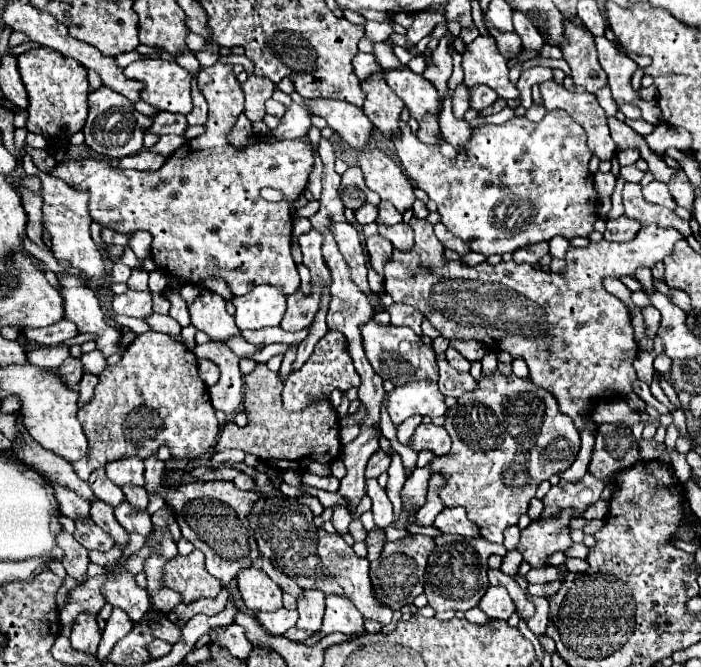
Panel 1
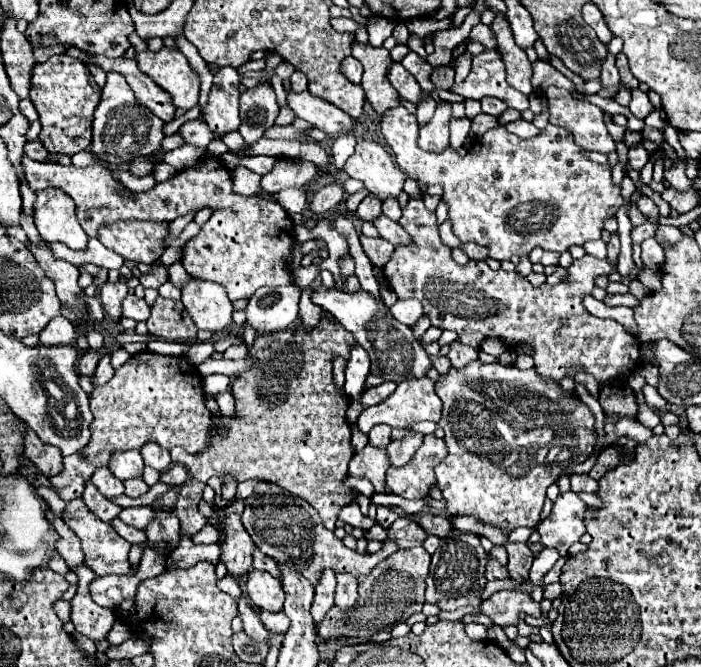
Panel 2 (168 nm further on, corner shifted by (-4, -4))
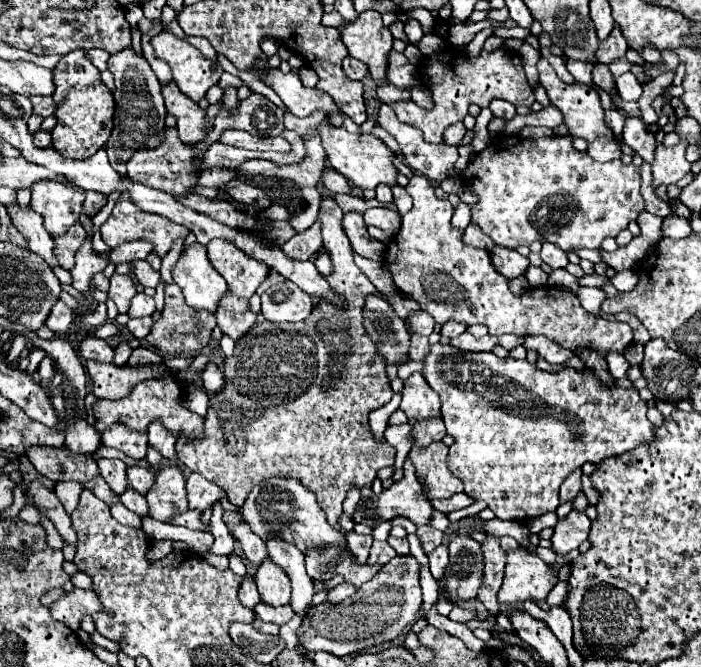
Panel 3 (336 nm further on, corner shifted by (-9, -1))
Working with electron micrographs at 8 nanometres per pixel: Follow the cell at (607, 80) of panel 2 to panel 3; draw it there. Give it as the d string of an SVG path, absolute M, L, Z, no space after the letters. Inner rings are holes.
M615 26L613 28L613 32L609 34L609 38L607 40L603 40L601 44L599 44L599 48L597 48L597 60L599 60L599 64L611 64L613 60L619 60L621 56L625 56L625 52L629 50L629 46L627 46L627 40L625 40L625 36L623 36L623 32L621 32L621 28L619 26Z

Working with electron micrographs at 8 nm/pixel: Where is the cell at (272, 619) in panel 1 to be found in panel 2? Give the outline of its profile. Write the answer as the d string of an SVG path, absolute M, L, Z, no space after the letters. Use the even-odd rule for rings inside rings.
M262 611L262 613L260 613L260 621L264 623L264 627L266 627L270 633L286 633L288 627L290 627L290 619L286 617L284 611L278 611L278 613Z

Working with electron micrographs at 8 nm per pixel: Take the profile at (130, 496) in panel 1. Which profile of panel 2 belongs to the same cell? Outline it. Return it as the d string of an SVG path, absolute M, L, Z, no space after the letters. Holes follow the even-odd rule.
M138 479L138 481L124 481L124 487L126 487L126 495L128 497L142 497L150 489L142 479Z

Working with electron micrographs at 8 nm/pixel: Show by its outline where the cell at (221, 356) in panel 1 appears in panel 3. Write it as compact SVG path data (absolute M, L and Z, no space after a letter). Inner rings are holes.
M229 290L219 300L215 316L217 326L223 330L223 334L231 336L233 340L239 340L255 324L255 314L249 308L249 300L237 298Z

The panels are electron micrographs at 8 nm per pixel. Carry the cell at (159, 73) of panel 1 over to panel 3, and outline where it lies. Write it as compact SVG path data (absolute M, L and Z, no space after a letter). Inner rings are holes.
M161 32L151 40L157 58L165 60L173 70L173 80L179 90L193 102L199 102L205 92L215 86L223 74L217 60L205 58L185 38L177 38L171 32Z

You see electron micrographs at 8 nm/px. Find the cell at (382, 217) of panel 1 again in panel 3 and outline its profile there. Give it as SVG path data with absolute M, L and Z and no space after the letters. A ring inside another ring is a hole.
M399 184L393 188L393 202L397 204L397 210L399 210L399 214L403 216L403 214L407 214L407 210L411 210L411 196L407 194L407 190L405 188L401 188Z

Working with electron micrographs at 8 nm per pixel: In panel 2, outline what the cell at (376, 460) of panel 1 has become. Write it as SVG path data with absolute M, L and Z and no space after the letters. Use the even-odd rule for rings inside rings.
M410 433L410 435L406 435L404 439L392 441L392 443L386 447L390 465L392 465L392 467L402 467L402 465L406 465L406 463L410 461L410 457L414 455L414 451L420 447L420 443L422 443L422 433Z

